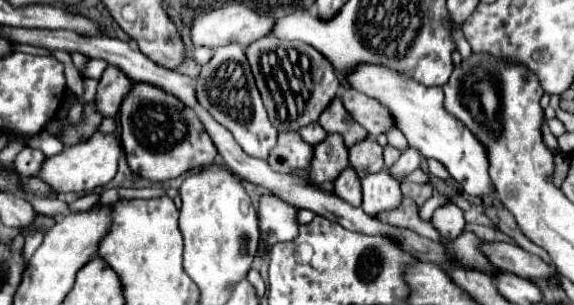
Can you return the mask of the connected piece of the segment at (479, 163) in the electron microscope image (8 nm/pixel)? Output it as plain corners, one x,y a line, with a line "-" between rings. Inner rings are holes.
364,64
350,74
350,84
368,94
370,98
378,98
384,106
390,108
396,126
404,132
410,146
416,146
424,158
436,158
446,166
450,176
464,188
470,196
490,196
494,194
494,184
488,174
490,160
486,146
452,114
448,114
442,106
444,92
442,88
422,86
394,70
386,70
384,66

